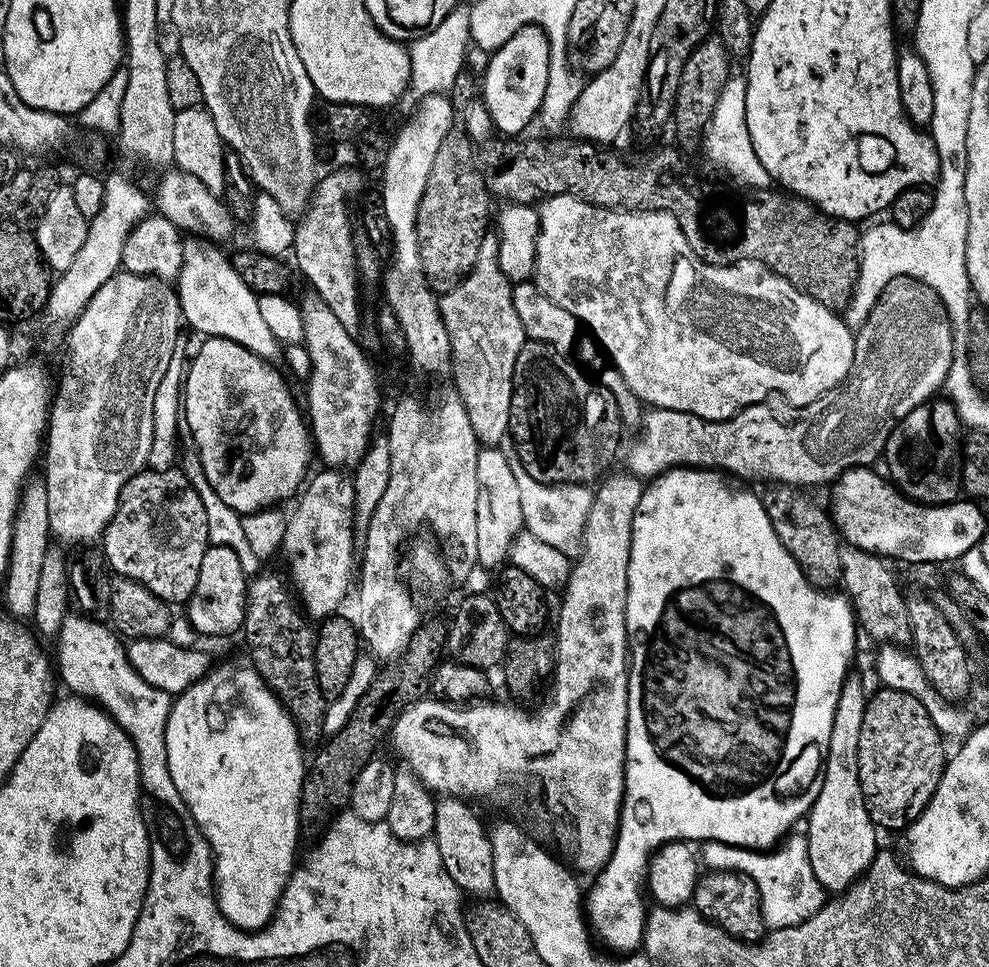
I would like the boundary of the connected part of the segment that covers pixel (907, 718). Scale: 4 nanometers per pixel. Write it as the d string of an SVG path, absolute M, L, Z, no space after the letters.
M881 687L880 692L871 693L868 696L868 704L864 708L862 714L862 734L858 734L858 778L862 786L862 794L864 795L864 805L870 814L873 824L877 829L884 828L900 828L907 829L926 810L926 806L930 802L930 798L934 794L934 790L938 786L938 782L944 773L946 763L946 751L944 752L945 737L940 735L940 731L934 726L934 722L930 718L930 714L926 710L926 706L922 706L922 702L918 702L918 698L914 698L914 694L906 694L902 690L894 690L893 688Z

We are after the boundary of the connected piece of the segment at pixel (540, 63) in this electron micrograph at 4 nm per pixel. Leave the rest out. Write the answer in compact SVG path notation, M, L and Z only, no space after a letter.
M529 26L518 30L512 37L491 53L488 69L482 75L482 101L489 111L497 133L516 138L544 107L544 95L550 91L548 75L552 72L552 52L548 49L549 37L543 28Z

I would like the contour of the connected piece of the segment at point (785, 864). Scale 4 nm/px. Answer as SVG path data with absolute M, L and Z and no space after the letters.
M794 837L784 848L770 856L762 850L746 846L719 843L705 839L698 850L698 856L705 869L709 871L739 871L754 878L759 888L760 905L764 925L767 929L789 928L808 920L826 902L823 889L816 886L812 867L808 862L808 842L805 837Z

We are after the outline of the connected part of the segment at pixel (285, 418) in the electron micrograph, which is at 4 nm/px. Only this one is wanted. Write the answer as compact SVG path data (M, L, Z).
M210 336L203 343L196 357L193 360L191 357L187 365L182 403L206 478L222 502L239 514L271 509L280 504L279 500L295 497L309 475L310 436L306 431L305 417L296 413L291 390L284 385L283 378L272 369L275 367L269 361L226 338Z

